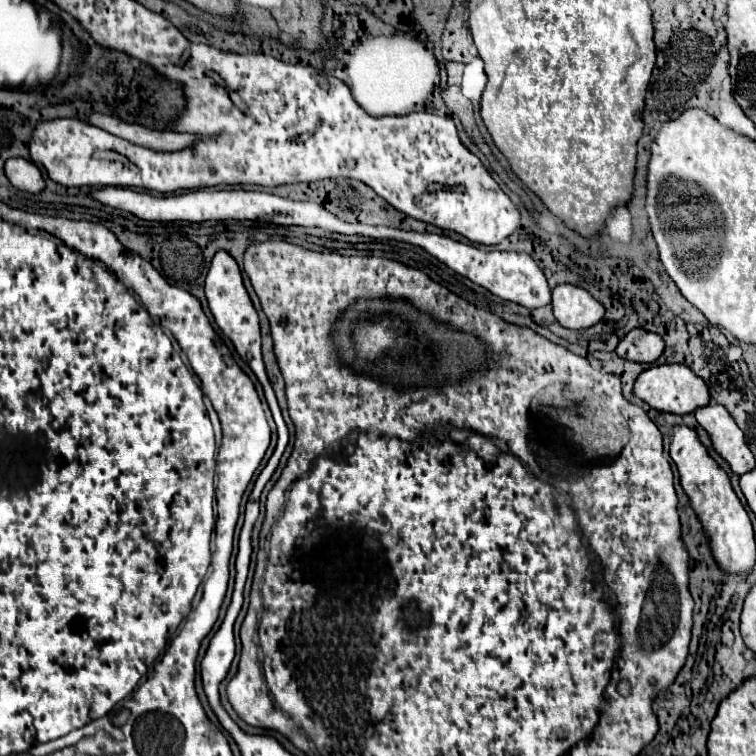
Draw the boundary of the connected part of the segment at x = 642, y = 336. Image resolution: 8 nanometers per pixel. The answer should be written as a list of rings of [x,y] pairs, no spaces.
[[[631,329],[617,345],[617,355],[635,363],[655,363],[665,349],[665,341],[651,331]]]

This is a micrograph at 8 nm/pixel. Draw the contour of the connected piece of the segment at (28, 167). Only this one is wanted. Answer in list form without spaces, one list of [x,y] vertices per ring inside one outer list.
[[[9,159],[5,163],[5,175],[19,191],[39,193],[45,187],[39,167],[29,159]]]

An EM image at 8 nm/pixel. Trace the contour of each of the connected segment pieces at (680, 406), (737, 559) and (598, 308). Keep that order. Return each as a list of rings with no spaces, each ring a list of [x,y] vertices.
[[[665,363],[665,365],[653,365],[649,369],[645,369],[633,387],[633,393],[643,399],[645,403],[649,403],[653,409],[657,411],[669,411],[669,413],[691,413],[697,407],[705,407],[709,405],[711,397],[709,397],[709,389],[705,385],[705,381],[689,367],[683,363]]]
[[[675,425],[673,427],[673,439],[669,447],[669,455],[677,465],[677,471],[681,475],[681,487],[687,493],[693,511],[697,513],[711,549],[713,557],[725,565],[725,569],[733,569],[733,573],[749,571],[755,565],[755,539],[753,539],[753,527],[749,521],[749,515],[745,507],[741,505],[739,497],[731,487],[729,475],[717,465],[717,461],[709,455],[705,445],[699,441],[697,431],[693,431],[687,425]]]
[[[561,283],[553,289],[553,315],[567,329],[585,329],[599,323],[605,307],[583,287]]]

